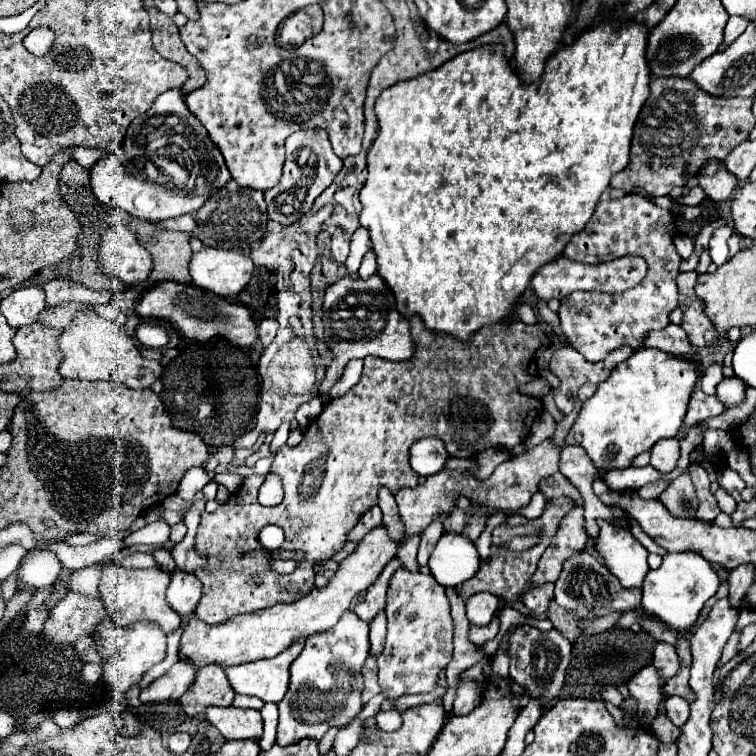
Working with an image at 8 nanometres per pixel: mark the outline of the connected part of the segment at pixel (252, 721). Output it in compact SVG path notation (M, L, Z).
M210 707L206 719L222 733L226 741L232 739L258 739L262 735L262 717L254 709L236 707Z

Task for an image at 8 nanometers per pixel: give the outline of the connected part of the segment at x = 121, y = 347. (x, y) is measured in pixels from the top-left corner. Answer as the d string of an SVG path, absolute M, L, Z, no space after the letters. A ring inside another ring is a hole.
M80 313L74 325L62 331L60 351L64 353L60 375L66 379L108 379L122 383L128 389L148 389L162 375L162 365L158 361L144 359L124 327L118 329L114 321L108 321L96 313Z

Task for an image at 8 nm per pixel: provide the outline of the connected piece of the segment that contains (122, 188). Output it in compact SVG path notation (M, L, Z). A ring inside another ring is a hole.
M178 87L162 93L146 113L136 117L128 127L124 145L90 169L90 185L100 203L144 221L194 213L228 179L230 171L222 153L210 141L204 125L190 113Z

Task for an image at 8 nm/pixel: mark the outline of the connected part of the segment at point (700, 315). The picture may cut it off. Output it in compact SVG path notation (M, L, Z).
M680 273L676 283L678 283L678 307L682 309L682 329L686 331L690 345L694 349L708 347L716 341L716 329L710 323L710 319L704 315L704 305L696 299L694 295L694 283L696 283L696 273Z

